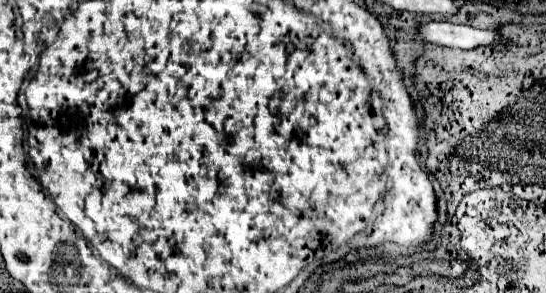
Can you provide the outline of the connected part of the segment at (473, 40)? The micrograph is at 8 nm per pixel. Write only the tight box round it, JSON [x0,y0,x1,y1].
[419,21,501,49]

